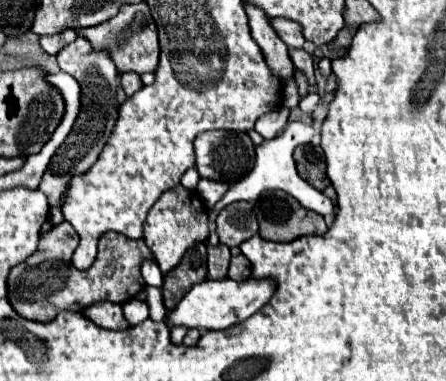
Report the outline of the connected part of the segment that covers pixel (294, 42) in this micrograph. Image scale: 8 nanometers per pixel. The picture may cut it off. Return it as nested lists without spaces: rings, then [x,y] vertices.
[[[273,18],[271,20],[275,32],[279,34],[279,38],[289,46],[289,48],[303,48],[303,32],[299,28],[299,24],[295,24],[293,20],[287,18]]]

